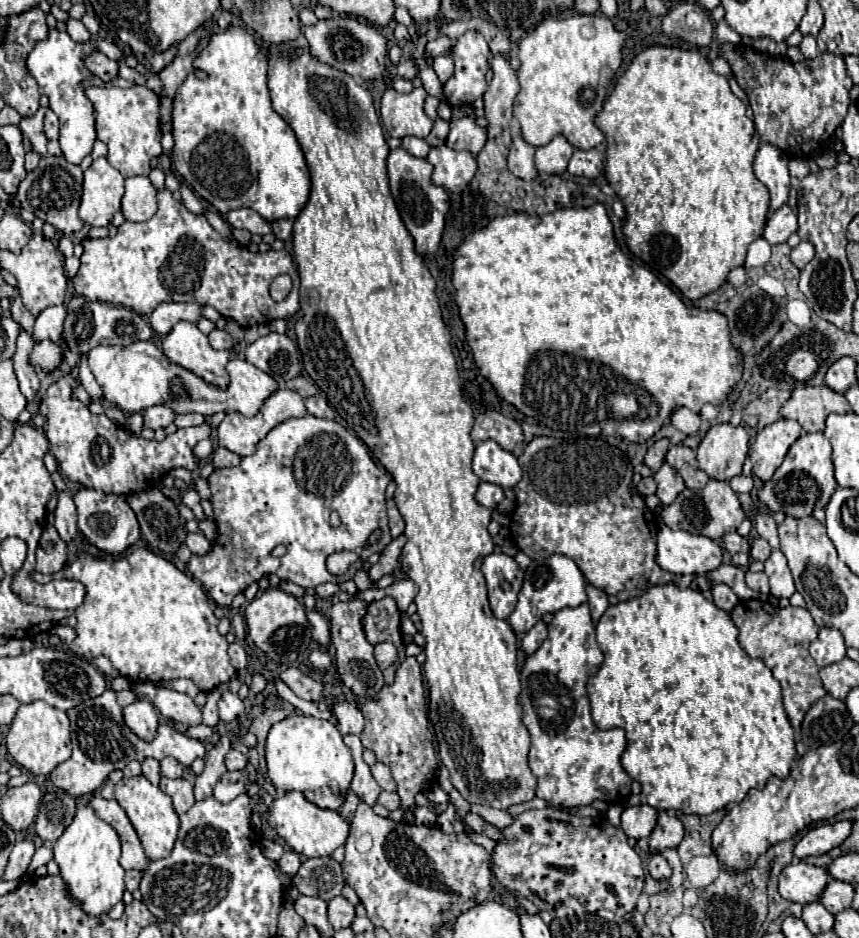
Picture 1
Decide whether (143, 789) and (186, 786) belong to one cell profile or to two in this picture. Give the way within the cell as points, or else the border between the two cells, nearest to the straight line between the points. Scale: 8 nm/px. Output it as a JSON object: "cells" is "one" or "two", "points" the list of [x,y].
{"cells":"two","points":[[159,786],[164,793],[172,797],[174,809],[179,814]]}

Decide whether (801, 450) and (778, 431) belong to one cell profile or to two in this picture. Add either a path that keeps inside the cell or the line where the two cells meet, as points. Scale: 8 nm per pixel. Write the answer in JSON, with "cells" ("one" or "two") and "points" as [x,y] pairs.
{"cells":"two","points":[[761,483],[772,479],[776,469],[784,462],[784,457],[788,454],[790,447],[803,432]]}

